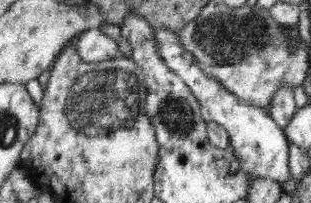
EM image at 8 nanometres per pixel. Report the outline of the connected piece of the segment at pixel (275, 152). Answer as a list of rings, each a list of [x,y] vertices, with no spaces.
[[[154,26],[155,39],[159,43],[159,55],[175,74],[191,89],[200,104],[202,117],[208,121],[215,121],[227,131],[230,141],[229,149],[236,156],[240,170],[250,178],[267,179],[282,185],[292,178],[290,168],[289,141],[284,130],[269,116],[267,110],[245,104],[238,96],[232,94],[211,78],[208,78],[196,63],[190,52],[186,52],[178,40],[175,32],[162,26]]]

